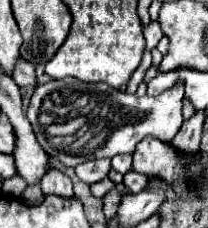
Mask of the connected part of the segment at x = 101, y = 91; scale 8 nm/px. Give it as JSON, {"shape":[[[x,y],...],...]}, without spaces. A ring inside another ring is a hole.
{"shape":[[[66,77],[62,81],[48,81],[38,85],[32,93],[26,115],[42,149],[64,167],[76,167],[88,159],[132,153],[146,135],[158,135],[162,141],[172,141],[184,121],[182,97],[182,81],[156,97],[136,97],[122,93],[106,83],[84,83],[74,77]],[[68,115],[80,117],[68,119]],[[44,119],[48,119],[48,123],[44,123]]]}

